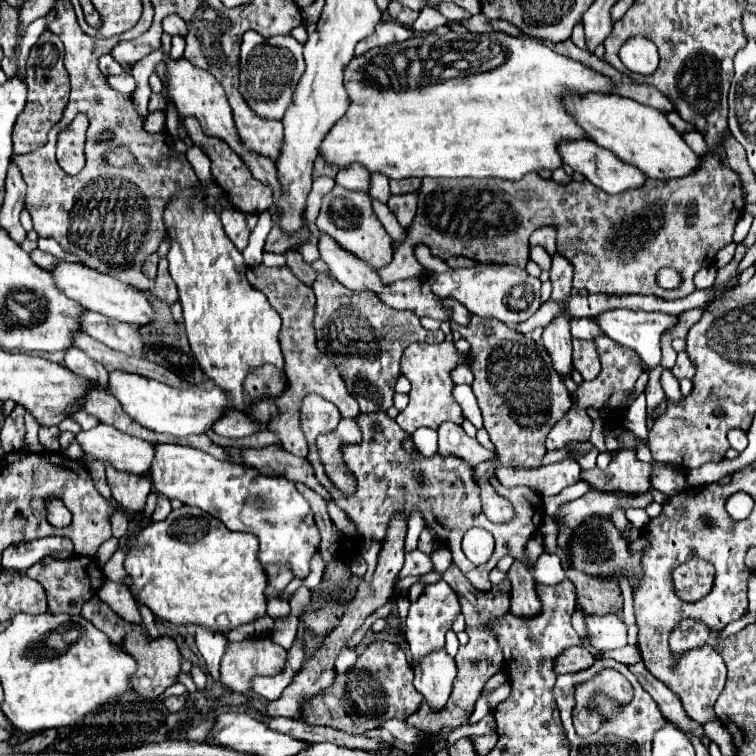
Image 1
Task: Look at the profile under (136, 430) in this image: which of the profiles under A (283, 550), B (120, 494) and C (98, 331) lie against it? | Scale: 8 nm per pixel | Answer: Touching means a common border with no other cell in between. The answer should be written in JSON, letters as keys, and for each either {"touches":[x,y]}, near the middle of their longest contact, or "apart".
{"A":{"touches":[171,443]},"B":"apart","C":"apart"}

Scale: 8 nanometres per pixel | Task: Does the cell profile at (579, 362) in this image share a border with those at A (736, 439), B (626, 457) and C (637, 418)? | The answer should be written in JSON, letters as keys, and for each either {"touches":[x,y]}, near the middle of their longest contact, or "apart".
{"A":"apart","B":"apart","C":"apart"}

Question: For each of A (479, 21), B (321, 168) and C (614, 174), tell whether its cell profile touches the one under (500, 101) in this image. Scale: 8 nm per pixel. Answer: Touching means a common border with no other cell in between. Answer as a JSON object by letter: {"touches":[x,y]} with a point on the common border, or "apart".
{"A":{"touches":[483,32]},"B":{"touches":[328,161]},"C":{"touches":[567,140]}}

